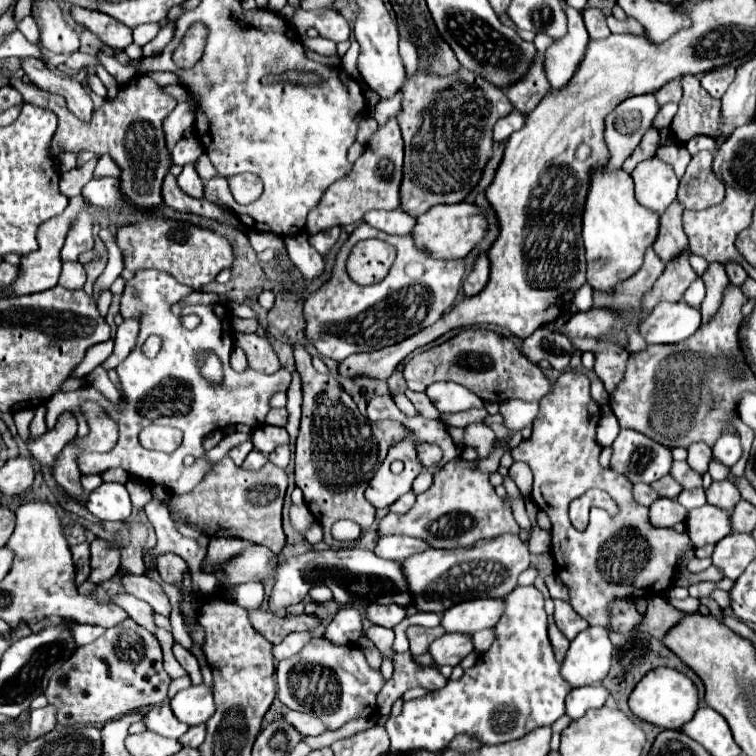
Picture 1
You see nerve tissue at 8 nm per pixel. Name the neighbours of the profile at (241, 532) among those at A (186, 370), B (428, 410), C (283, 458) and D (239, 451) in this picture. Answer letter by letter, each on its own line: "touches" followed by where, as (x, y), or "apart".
A: touches (195, 486)
B: apart
C: touches (275, 464)
D: touches (233, 461)

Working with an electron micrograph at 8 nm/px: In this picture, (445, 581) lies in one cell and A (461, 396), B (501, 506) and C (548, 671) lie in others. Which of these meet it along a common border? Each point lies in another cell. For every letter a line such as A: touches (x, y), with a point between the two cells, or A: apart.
A: apart
B: touches (475, 542)
C: touches (510, 591)

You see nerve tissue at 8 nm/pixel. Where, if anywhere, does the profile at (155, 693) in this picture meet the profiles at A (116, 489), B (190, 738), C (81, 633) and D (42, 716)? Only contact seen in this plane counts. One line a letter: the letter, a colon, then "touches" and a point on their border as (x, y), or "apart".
A: apart
B: apart
C: touches (93, 640)
D: touches (57, 710)

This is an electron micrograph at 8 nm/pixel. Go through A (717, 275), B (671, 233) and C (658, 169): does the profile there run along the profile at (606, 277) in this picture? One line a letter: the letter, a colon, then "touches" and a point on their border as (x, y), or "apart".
A: apart
B: touches (658, 232)
C: touches (638, 201)

